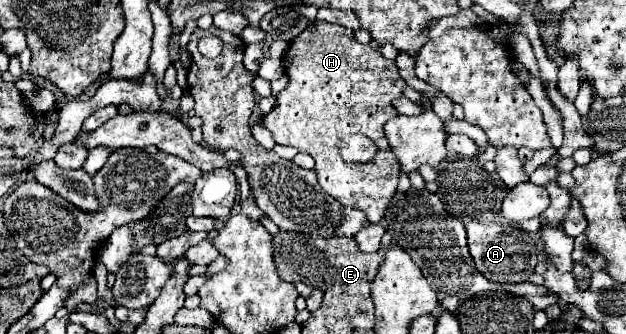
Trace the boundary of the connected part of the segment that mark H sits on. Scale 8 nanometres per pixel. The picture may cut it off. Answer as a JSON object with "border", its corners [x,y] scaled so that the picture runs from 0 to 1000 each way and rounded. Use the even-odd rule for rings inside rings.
{"border":[[[500,63],[478,111],[462,129],[462,147],[452,177],[455,225],[462,231],[458,260],[439,284],[439,320],[414,356],[414,374],[427,380],[446,434],[468,434],[481,458],[490,458],[503,476],[506,542],[529,590],[535,590],[551,626],[577,626],[593,668],[605,668],[615,638],[625,590],[631,584],[637,542],[637,494],[634,476],[621,458],[621,434],[612,398],[612,374],[637,344],[628,320],[628,296],[641,290],[650,249],[637,225],[631,183],[612,177],[605,153],[596,141],[583,141],[567,123],[567,105],[551,75]],[[558,398],[589,398],[589,416],[605,440],[602,464],[589,488],[554,488],[548,482],[542,446],[554,419]]]}

